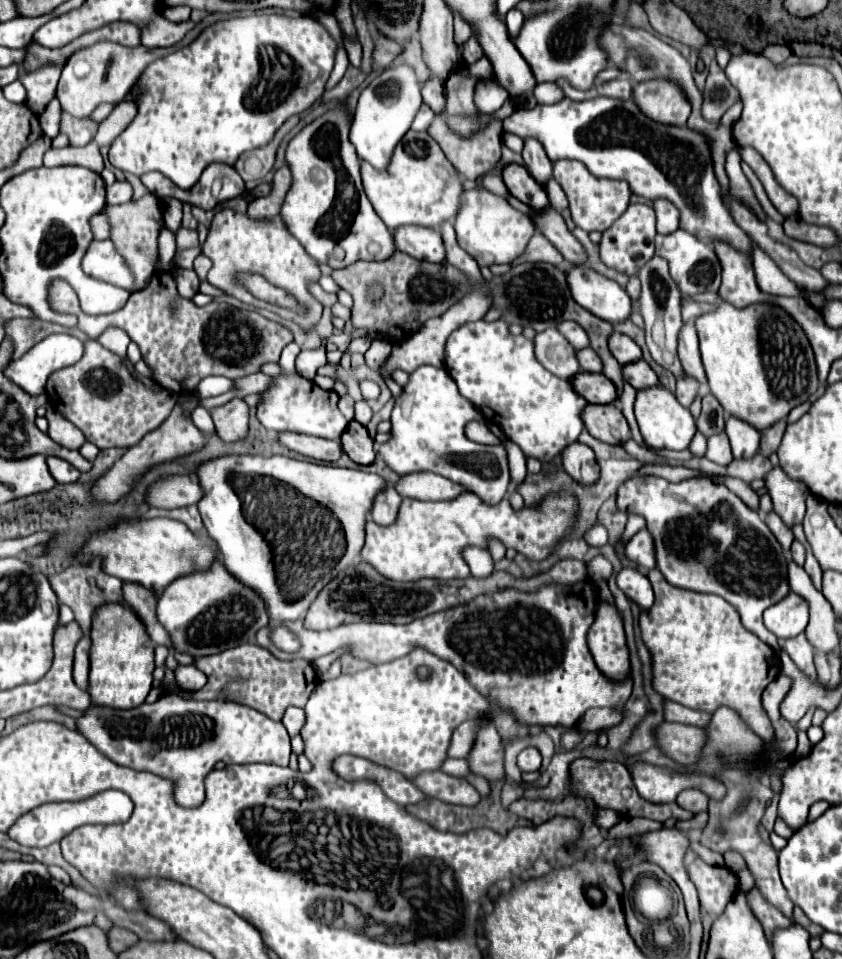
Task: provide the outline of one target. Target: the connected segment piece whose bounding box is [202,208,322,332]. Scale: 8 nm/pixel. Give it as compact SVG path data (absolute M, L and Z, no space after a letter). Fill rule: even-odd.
M232 208L218 210L214 214L212 226L208 230L208 238L202 244L202 254L206 254L214 262L212 270L208 272L210 284L220 288L224 294L230 294L230 296L242 300L244 304L252 304L256 308L268 308L268 310L276 312L278 316L296 322L304 332L310 332L318 324L318 320L322 318L322 304L308 290L308 284L318 282L322 276L320 264L318 264L318 260L312 260L312 256L308 256L308 252L304 252L304 246L292 234L288 234L288 226L284 224L280 214L274 216L272 220L254 220L246 212L236 212ZM236 270L258 272L274 286L280 286L280 288L296 294L296 298L308 306L306 316L298 316L290 310L282 310L278 306L266 304L254 296L248 296L248 292L242 288L230 286L230 276Z

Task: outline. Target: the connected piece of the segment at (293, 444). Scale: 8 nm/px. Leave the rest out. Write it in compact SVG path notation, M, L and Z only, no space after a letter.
M282 432L280 442L306 458L314 458L314 460L322 460L322 462L336 462L344 454L338 440L324 440L318 436Z

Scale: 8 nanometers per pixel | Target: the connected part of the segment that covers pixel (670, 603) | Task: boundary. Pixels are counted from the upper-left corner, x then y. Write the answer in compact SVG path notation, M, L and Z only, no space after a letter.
M658 568L650 570L648 578L652 582L656 602L650 610L640 614L640 628L642 628L642 638L646 646L650 648L652 660L654 660L654 690L660 692L666 700L680 702L686 708L694 708L694 710L714 712L718 706L730 706L736 712L740 712L740 716L748 722L748 726L760 738L770 742L772 726L770 726L768 716L762 710L760 698L762 698L764 688L780 672L780 662L778 662L776 652L742 626L740 614L724 598L714 596L714 594L698 594L698 592L674 588L664 580Z

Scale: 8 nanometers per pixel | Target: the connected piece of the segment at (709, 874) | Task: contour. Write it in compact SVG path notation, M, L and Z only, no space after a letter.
M697 858L688 868L690 880L698 890L702 908L712 916L720 916L724 912L724 906L730 902L730 898L736 892L738 880L728 868L718 868L718 872Z

